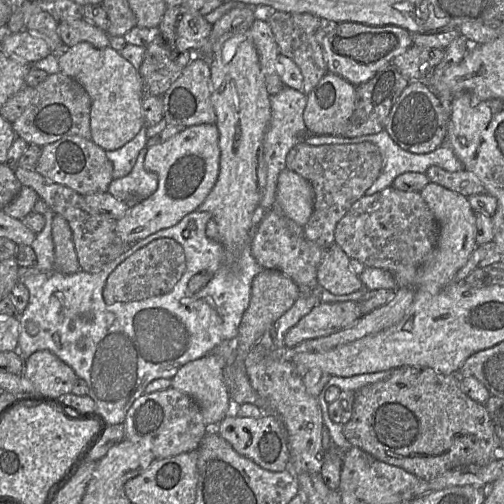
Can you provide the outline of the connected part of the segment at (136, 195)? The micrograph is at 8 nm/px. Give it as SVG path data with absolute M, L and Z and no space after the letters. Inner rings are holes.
M143 148L131 172L118 179L113 179L108 192L115 198L132 206L152 195L158 186L158 176L144 167L144 159L149 148Z

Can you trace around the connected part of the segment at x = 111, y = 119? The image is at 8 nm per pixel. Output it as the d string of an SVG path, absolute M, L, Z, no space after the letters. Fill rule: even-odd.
M80 42L72 47L63 49L57 54L61 73L78 81L91 98L90 128L91 140L105 151L116 150L132 140L145 125L142 113L144 86L138 70L119 51L106 47L95 48L88 42Z

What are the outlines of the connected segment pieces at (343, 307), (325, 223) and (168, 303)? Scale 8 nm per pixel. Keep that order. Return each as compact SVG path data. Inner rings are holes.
M320 302L287 331L284 346L292 348L304 340L330 335L353 325L361 316L357 302Z
M299 142L288 152L286 156L286 168L302 176L313 188L313 213L307 224L303 227L303 235L307 240L317 244L322 249L326 249L335 243L334 232L337 223L347 213L354 202L365 195L366 190L379 177L383 168L383 159L379 148L371 142L324 144L320 146L312 146L305 142Z
M49 208L44 213L44 228L31 244L37 257L36 267L39 273L19 280L28 289L29 300L26 309L18 315L20 331L17 351L26 361L34 352L48 350L70 366L78 378L86 381L88 395L96 405L95 411L104 417L108 425L124 423L133 402L145 394L146 386L153 380L172 379L186 363L209 354L224 341L235 341L242 316L249 306L253 279L263 270L252 255L251 238L233 262L228 262L221 244L206 235L206 225L212 219L212 214L195 210L176 225L130 244L126 252L97 273L80 270L73 274L62 274L55 270L54 265L53 217L54 212ZM184 230L190 230L187 238L183 236ZM158 238L171 238L184 249L186 268L173 289L141 301L106 303L103 289L110 273L135 251Z

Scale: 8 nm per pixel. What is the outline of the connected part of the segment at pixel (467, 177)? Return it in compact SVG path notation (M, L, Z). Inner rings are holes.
M431 166L427 169L425 175L430 182L437 183L465 197L486 193L477 176L465 169L449 172L438 166Z

